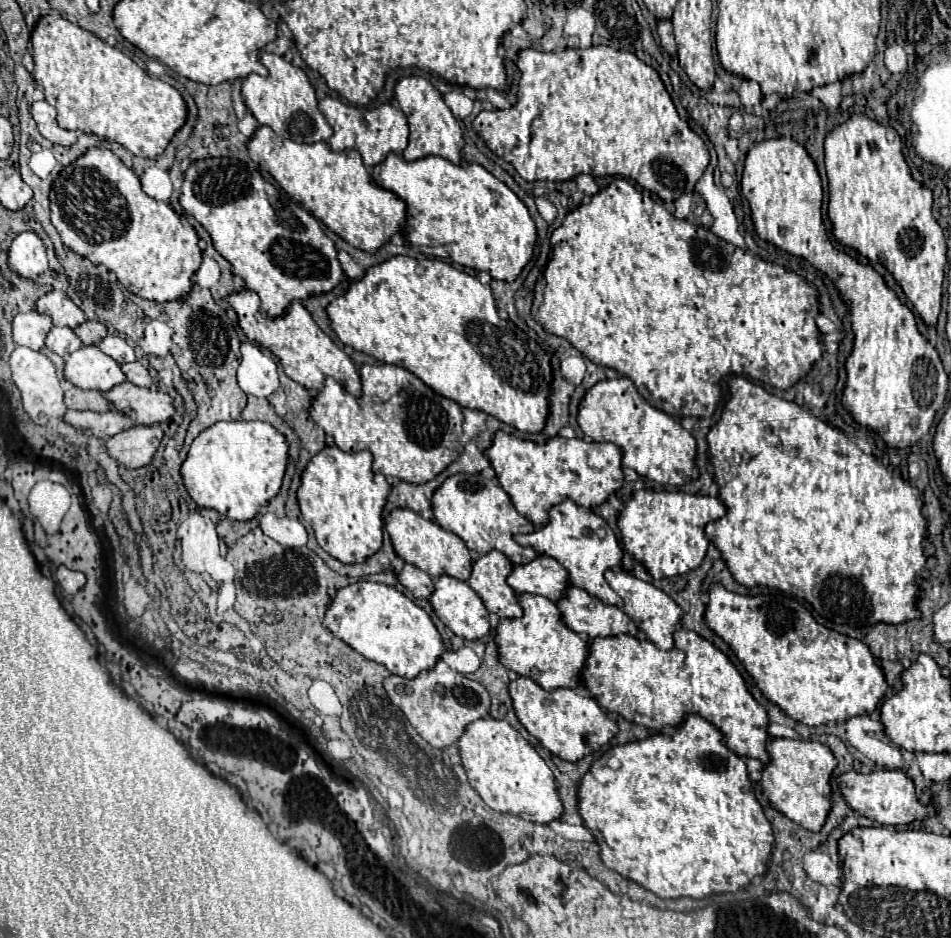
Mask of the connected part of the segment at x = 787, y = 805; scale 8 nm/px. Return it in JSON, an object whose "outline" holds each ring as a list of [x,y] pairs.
{"outline":[[[770,738],[766,744],[766,752],[770,762],[762,770],[760,788],[770,804],[794,820],[796,824],[804,826],[806,830],[818,832],[826,822],[830,802],[830,774],[836,768],[836,758],[830,748],[822,742],[812,740],[792,740],[792,738]]]}

